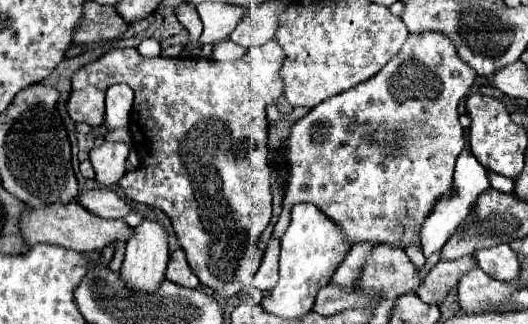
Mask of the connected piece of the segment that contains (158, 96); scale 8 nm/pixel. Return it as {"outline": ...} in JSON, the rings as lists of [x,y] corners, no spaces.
{"outline":[[[271,39],[262,46],[251,47],[248,53],[236,61],[212,61],[212,59],[204,59],[204,57],[152,57],[146,59],[138,53],[138,49],[112,49],[108,53],[104,53],[100,59],[84,65],[79,69],[72,78],[72,85],[66,109],[68,115],[74,123],[88,123],[90,127],[96,127],[102,123],[102,115],[104,115],[104,95],[106,89],[110,85],[116,83],[126,83],[134,89],[134,107],[130,113],[130,135],[132,135],[132,147],[140,157],[140,167],[126,173],[118,185],[124,191],[124,195],[136,203],[144,203],[148,207],[158,207],[160,211],[164,211],[170,219],[172,219],[172,227],[178,235],[178,243],[184,249],[188,263],[192,267],[192,271],[196,273],[196,277],[202,281],[202,285],[206,287],[214,287],[210,285],[210,279],[220,279],[220,291],[216,291],[218,295],[222,295],[224,299],[234,297],[242,291],[242,281],[236,277],[238,273],[238,263],[244,255],[254,255],[256,253],[256,241],[262,235],[262,231],[268,227],[270,217],[272,217],[272,195],[270,195],[270,167],[268,167],[268,145],[266,145],[266,137],[268,137],[268,119],[264,117],[264,105],[272,105],[276,103],[276,99],[283,93],[284,83],[280,79],[279,71],[282,67],[284,59],[284,51],[280,49],[280,45],[275,39]]]}

